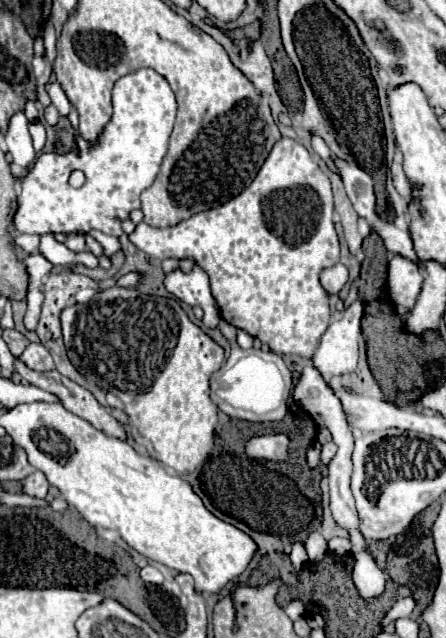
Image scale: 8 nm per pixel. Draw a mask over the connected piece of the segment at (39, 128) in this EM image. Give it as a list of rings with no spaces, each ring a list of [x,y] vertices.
[[[40,118],[30,122],[30,136],[32,136],[32,142],[34,142],[34,148],[36,148],[36,152],[40,154],[40,152],[42,152],[42,146],[44,146],[44,142],[46,142],[44,124],[40,122]]]

